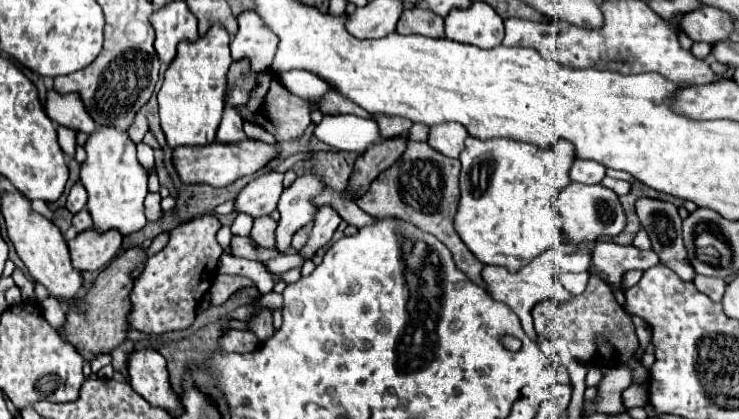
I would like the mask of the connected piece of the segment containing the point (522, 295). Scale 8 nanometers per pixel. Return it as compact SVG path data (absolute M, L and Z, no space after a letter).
M539 255L537 259L533 259L529 265L517 269L517 271L511 271L509 269L503 269L499 265L487 265L483 269L483 279L487 283L487 289L491 293L491 297L495 301L503 301L505 305L511 307L511 311L521 319L521 325L523 325L523 331L527 333L529 338L536 342L537 334L534 330L533 319L531 316L531 309L543 301L543 299L555 299L555 301L571 301L575 295L569 293L567 289L563 289L557 281L557 265L545 265L545 255Z

